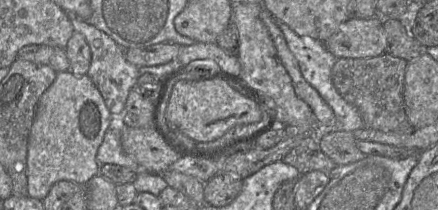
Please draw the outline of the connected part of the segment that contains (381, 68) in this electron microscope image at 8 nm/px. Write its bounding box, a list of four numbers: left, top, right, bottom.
[332,53,415,134]

